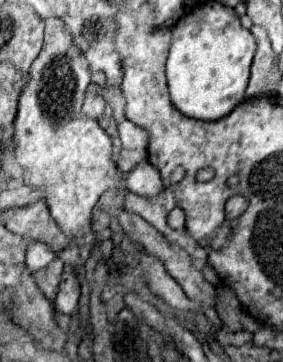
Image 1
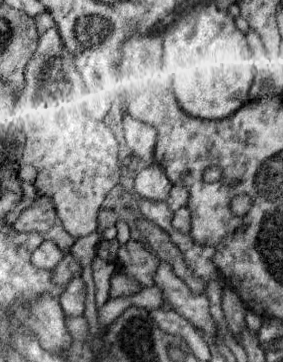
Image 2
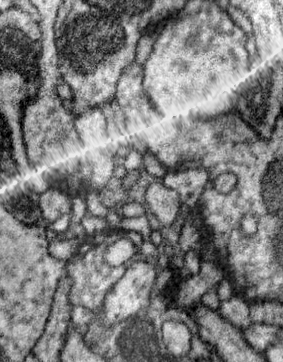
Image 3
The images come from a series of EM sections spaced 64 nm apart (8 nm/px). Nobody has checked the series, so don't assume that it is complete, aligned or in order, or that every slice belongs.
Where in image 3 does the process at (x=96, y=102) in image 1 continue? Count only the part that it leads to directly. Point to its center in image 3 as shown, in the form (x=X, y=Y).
(x=91, y=124)

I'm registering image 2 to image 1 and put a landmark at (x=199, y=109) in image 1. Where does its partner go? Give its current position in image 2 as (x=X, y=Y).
(x=205, y=108)

